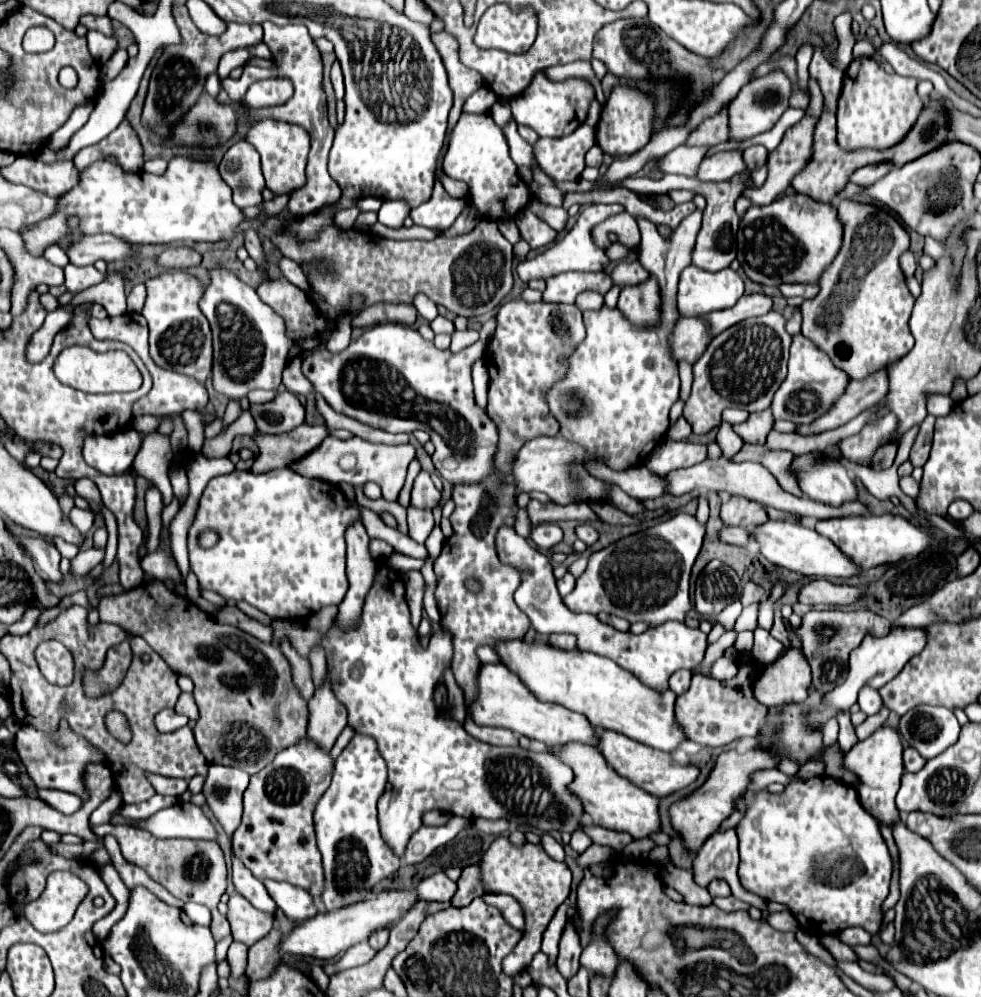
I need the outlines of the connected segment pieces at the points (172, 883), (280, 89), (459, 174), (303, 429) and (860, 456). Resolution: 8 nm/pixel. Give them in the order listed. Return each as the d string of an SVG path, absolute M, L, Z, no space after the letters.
M100 824L100 826L94 826L92 830L94 834L100 834L100 836L112 834L120 844L122 856L128 862L144 868L150 874L150 878L162 884L172 896L180 898L182 902L204 904L212 912L210 930L216 940L228 936L228 932L231 932L230 924L226 916L218 912L218 902L222 894L226 892L226 864L224 864L224 856L218 842L182 840L182 838L160 840L146 830L126 830L126 826L114 826L114 824Z
M262 80L254 82L242 104L250 110L260 110L260 108L270 108L284 104L292 96L292 84L288 80Z
M462 114L452 130L450 148L444 158L444 172L468 184L468 204L472 204L482 218L506 220L520 214L532 200L528 184L518 176L516 166L508 154L508 144L502 130L490 114Z
M302 424L300 428L282 434L282 436L270 436L270 434L258 434L254 440L260 448L258 454L258 468L250 468L252 474L268 472L272 468L288 466L288 462L302 458L306 452L314 450L326 436L326 426L308 426Z
M888 414L884 420L878 420L872 426L864 426L860 434L850 436L846 440L840 440L840 450L842 450L842 454L848 460L868 466L870 460L872 460L872 456L874 456L874 452L884 442L890 440L888 436L892 436L894 428L896 428L896 416Z

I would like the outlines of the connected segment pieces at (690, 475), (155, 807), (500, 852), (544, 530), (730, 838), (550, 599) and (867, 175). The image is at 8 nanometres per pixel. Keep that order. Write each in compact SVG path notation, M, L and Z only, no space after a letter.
M706 458L702 464L694 464L690 468L680 468L680 470L672 470L670 474L662 476L664 480L664 492L666 494L686 494L690 490L710 490L710 492L728 492L728 494L734 494L734 496L744 496L748 500L754 500L754 502L760 502L760 504L766 504L766 506L772 506L776 510L784 510L784 512L792 512L792 514L798 514L802 518L814 518L814 520L824 520L824 518L838 518L838 516L860 516L864 506L860 502L848 502L840 508L834 508L834 506L826 506L826 504L820 504L820 502L814 502L810 498L796 498L788 492L784 492L776 478L760 464L756 462L744 462L744 464L736 464L728 458L718 458L718 460L710 460Z
M156 794L152 796L150 800L146 802L140 802L140 804L124 804L120 810L118 810L118 816L122 816L124 820L128 822L142 822L142 820L148 820L152 814L156 814L158 810L162 808L168 808L172 804L176 804L178 798L176 796L162 796L162 794Z
M504 836L494 840L492 846L484 852L484 856L480 860L480 868L482 868L482 882L484 882L486 892L510 894L524 908L526 932L522 936L522 942L504 958L504 972L508 976L514 976L516 972L522 972L528 966L528 962L532 960L532 956L540 950L542 932L546 930L546 926L552 920L558 906L564 900L568 900L568 896L570 896L572 876L570 876L568 866L564 862L552 860L544 852L542 846L526 844L522 848L516 848Z
M544 522L544 524L538 524L532 528L532 534L530 538L534 540L534 544L538 548L552 548L556 546L560 540L562 540L562 530L558 524L550 524L550 522Z
M730 828L726 832L714 832L704 846L698 850L694 858L694 880L700 886L708 886L710 880L722 878L728 880L732 894L738 900L744 900L758 910L766 912L768 902L752 892L748 892L738 880L738 836L736 830Z
M508 526L500 528L496 536L496 548L498 548L500 560L504 560L504 564L516 566L522 574L522 584L516 590L514 600L516 604L520 604L520 610L526 612L526 616L532 622L532 628L538 634L544 634L544 636L574 634L580 650L612 658L618 666L630 670L640 680L644 680L646 686L654 690L666 690L668 678L676 670L696 668L702 662L704 650L708 646L708 636L702 630L688 628L684 622L664 622L638 636L630 632L620 632L600 622L594 614L576 614L568 610L568 606L562 602L562 596L558 594L550 560L542 552L538 552L534 546L530 546L524 538L520 538L512 528Z
M870 164L870 166L864 166L856 172L852 172L848 182L858 184L858 186L870 186L876 180L880 180L888 170L890 170L890 164Z

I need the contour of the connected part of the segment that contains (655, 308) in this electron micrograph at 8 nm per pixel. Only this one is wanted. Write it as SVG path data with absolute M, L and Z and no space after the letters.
M654 276L638 286L624 286L618 298L624 318L636 328L660 324L660 286Z

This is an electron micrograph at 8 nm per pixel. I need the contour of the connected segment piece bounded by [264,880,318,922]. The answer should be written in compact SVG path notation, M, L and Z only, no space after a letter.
M264 880L268 894L276 902L276 906L294 922L304 922L312 916L316 916L316 904L308 892L304 892L298 886L292 886L288 882L276 882L276 880Z

